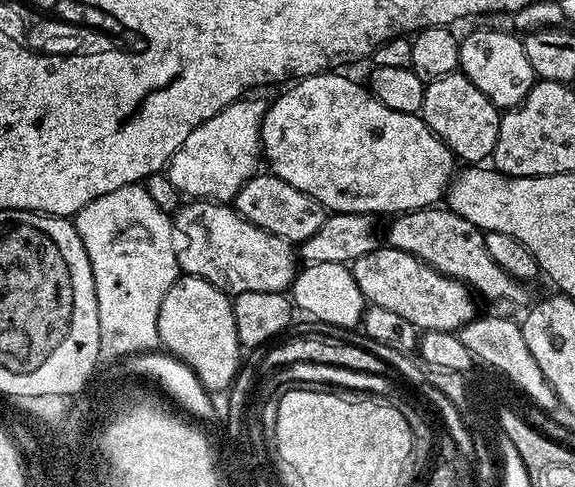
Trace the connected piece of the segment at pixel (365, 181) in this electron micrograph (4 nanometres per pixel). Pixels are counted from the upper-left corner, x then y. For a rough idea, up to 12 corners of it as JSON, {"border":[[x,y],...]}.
{"border":[[343,72],[261,128],[270,173],[336,214],[434,207],[457,170],[419,114]]}

